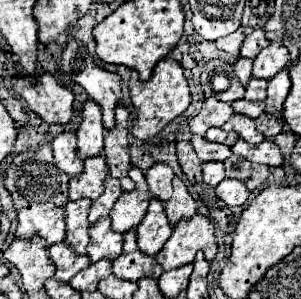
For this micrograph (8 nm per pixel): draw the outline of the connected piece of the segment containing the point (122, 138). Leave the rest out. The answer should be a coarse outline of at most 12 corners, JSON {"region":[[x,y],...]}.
{"region":[[118,103],[116,125],[106,131],[104,157],[110,175],[132,191],[128,109]]}

